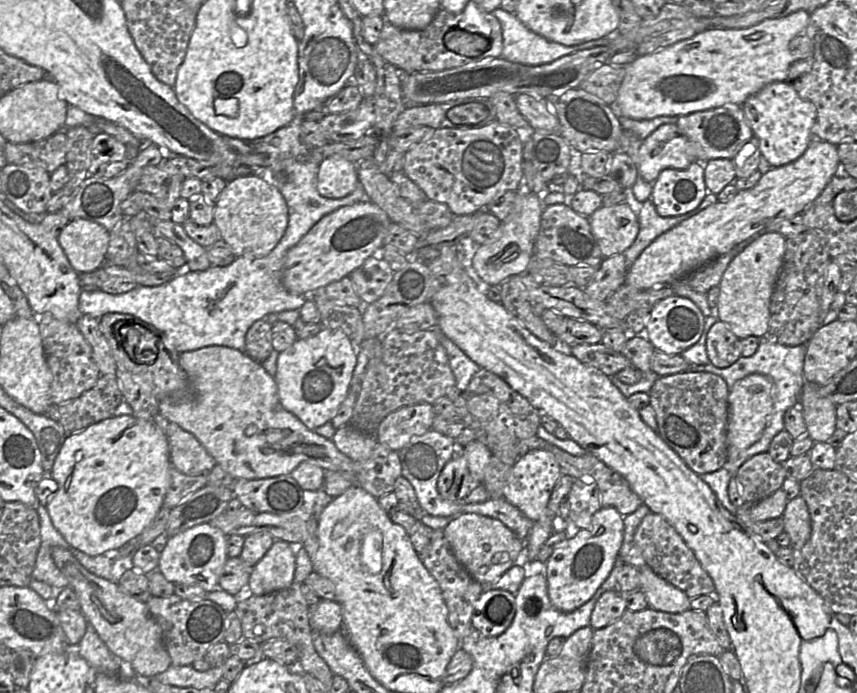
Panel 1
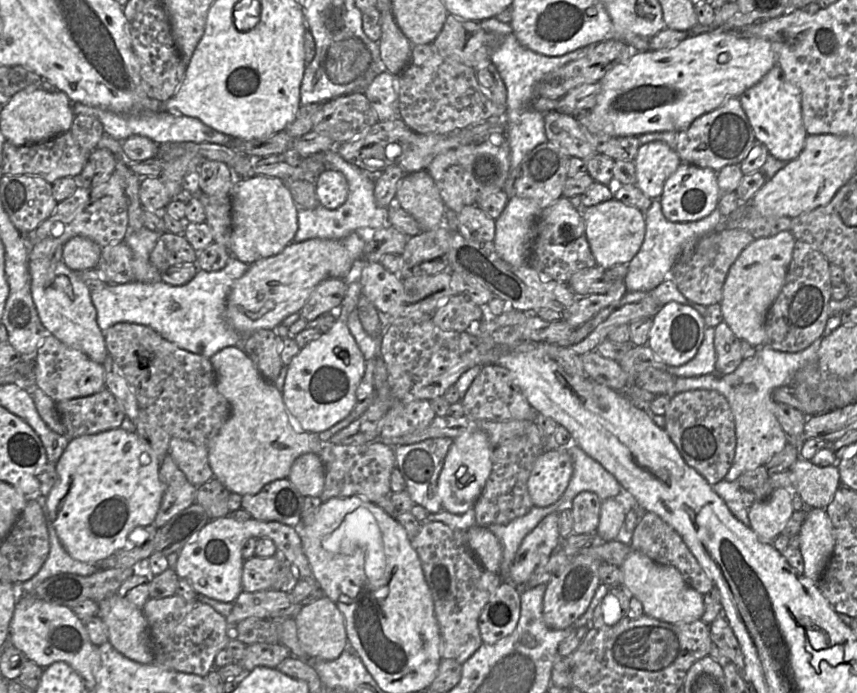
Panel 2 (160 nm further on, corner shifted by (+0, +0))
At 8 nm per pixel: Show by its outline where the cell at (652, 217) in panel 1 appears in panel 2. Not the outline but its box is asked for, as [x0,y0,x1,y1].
[624,198,722,292]

